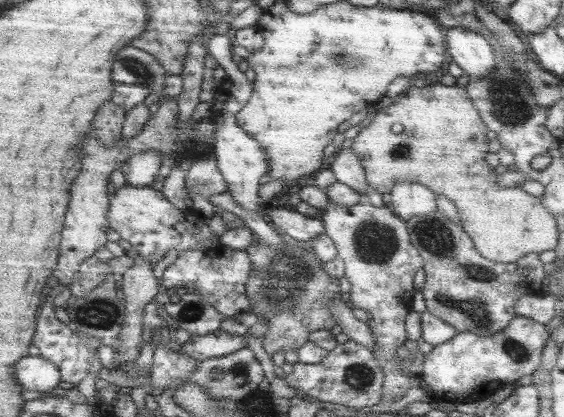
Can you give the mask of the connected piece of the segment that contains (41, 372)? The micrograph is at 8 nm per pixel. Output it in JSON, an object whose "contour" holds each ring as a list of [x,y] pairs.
{"contour":[[[38,355],[38,357],[24,357],[20,359],[20,363],[16,363],[16,379],[20,379],[20,385],[24,389],[46,395],[48,391],[58,387],[62,375],[60,367]]]}

